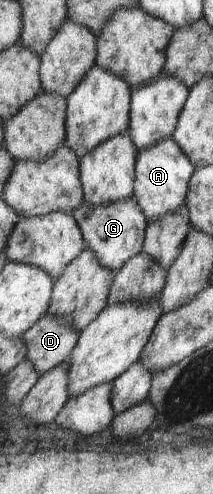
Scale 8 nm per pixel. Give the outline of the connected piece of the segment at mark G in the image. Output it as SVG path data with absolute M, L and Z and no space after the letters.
M127 198L123 202L111 202L107 206L93 206L86 200L75 210L75 220L79 223L87 246L95 252L97 260L111 268L113 272L119 272L131 258L139 256L144 251L146 244L146 230L149 226L147 216L139 208L136 198Z

